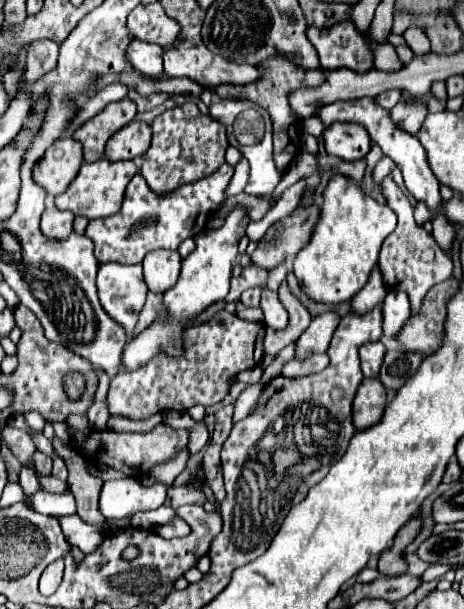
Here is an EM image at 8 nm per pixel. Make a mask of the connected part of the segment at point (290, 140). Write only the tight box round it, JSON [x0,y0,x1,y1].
[215,58,325,174]

